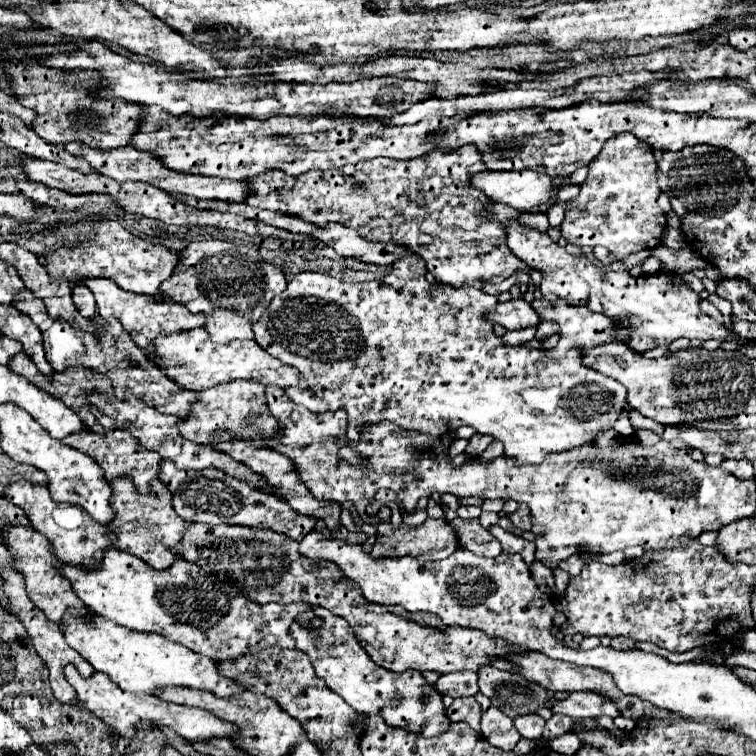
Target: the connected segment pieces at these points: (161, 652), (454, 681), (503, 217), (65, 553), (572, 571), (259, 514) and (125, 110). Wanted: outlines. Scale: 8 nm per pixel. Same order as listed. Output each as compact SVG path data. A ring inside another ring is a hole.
M70 614L64 616L62 632L66 636L66 642L80 656L84 656L96 668L96 672L108 674L110 680L116 682L126 692L154 694L154 690L160 690L160 688L184 686L184 688L206 690L220 698L228 698L228 696L238 696L240 692L246 690L244 684L240 684L238 680L228 680L220 676L220 668L214 660L200 656L182 644L166 640L160 634L134 632L98 614L94 616L96 620L90 620L90 622L86 622L84 618L70 616Z
M452 672L442 674L434 688L440 694L450 694L452 698L458 696L474 696L478 694L478 674L476 672Z
M466 144L464 148L458 148L464 152L460 156L460 168L464 168L466 180L460 180L460 168L452 168L452 152L428 152L424 154L424 164L428 164L428 176L432 176L432 192L444 200L444 204L432 204L432 210L426 212L424 208L412 212L412 216L404 216L404 228L396 228L396 244L412 248L414 254L422 256L426 262L428 272L434 274L434 278L440 284L448 284L452 288L484 288L484 284L500 284L502 280L510 278L516 272L530 272L530 266L522 260L516 260L512 252L508 252L508 246L504 244L504 224L512 216L520 216L528 228L536 228L538 232L548 230L548 218L536 216L536 214L524 214L512 206L488 200L478 188L472 188L468 180L476 172L486 172L486 164L472 148L472 144ZM484 204L492 204L492 216L480 216L480 208Z
M20 480L6 488L6 498L12 500L16 506L20 506L26 512L32 528L38 530L42 536L46 536L52 542L56 558L64 564L82 566L86 570L98 568L100 560L104 558L102 554L106 552L106 548L112 548L116 542L116 536L112 536L112 532L102 534L102 526L96 524L80 506L58 504L56 500L52 500L46 486L32 486L30 482ZM90 554L94 554L94 556L90 556Z
M574 554L570 556L568 560L564 560L564 562L560 562L560 564L558 564L558 568L562 568L564 572L568 572L571 577L580 574L583 566L584 562L580 554Z
M170 460L162 462L160 480L170 488L174 496L174 510L188 522L202 524L238 524L248 528L270 528L274 532L282 532L292 540L302 540L316 524L316 520L308 520L308 516L300 516L292 512L284 500L276 500L276 496L250 488L246 482L240 482L232 476L216 468L204 470L178 470Z
M6 64L6 72L12 76L12 90L20 104L32 108L38 114L32 122L32 128L42 140L50 144L66 144L76 140L100 150L122 148L132 142L136 120L140 120L140 106L124 104L124 100L104 100L96 96L96 88L104 84L104 78L100 78L98 72L64 72L46 68L42 64Z

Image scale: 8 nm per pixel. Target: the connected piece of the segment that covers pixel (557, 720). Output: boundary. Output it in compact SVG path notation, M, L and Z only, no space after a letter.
M554 714L554 716L546 722L546 728L544 728L544 734L542 734L542 736L544 736L546 740L552 740L552 738L556 738L556 736L560 736L560 734L570 732L572 726L574 726L574 720L572 720L570 716Z

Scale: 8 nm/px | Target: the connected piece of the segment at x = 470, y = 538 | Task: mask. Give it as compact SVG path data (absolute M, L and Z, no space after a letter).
M454 518L450 522L452 530L458 536L458 544L478 556L498 556L502 554L500 542L478 524L478 520L464 520L464 518Z

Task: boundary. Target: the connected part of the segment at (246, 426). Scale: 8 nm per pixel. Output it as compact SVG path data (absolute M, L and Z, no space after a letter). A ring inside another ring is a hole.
M234 380L228 384L220 384L216 388L202 390L192 406L190 416L186 420L180 420L180 434L192 442L210 448L212 436L216 436L216 432L228 432L238 440L252 440L252 444L268 446L268 440L272 440L272 436L278 436L278 424L276 418L268 412L264 392L266 386L256 384L252 380Z

